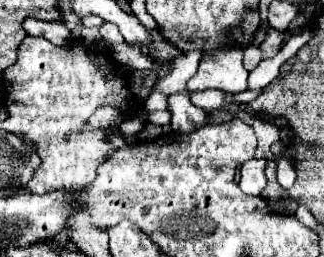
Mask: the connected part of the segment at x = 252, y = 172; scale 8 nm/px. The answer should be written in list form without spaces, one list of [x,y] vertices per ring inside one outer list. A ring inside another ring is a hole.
[[[253,158],[241,166],[241,180],[239,188],[245,194],[259,196],[261,190],[265,188],[267,178],[265,178],[265,158]]]

